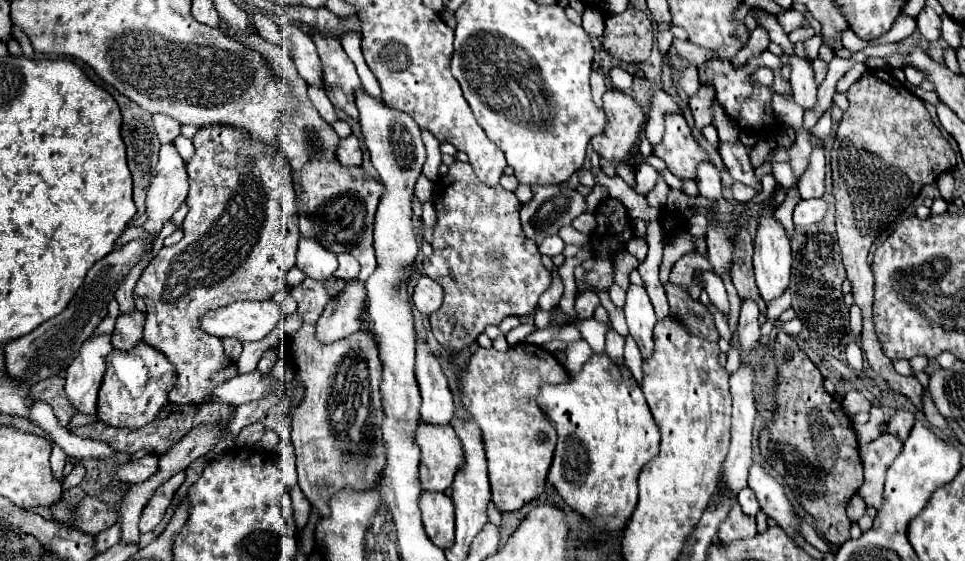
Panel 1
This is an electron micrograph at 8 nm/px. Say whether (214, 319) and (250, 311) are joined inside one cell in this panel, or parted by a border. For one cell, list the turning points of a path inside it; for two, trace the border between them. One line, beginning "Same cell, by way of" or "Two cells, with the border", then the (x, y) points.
Same cell, by way of (231, 324)

